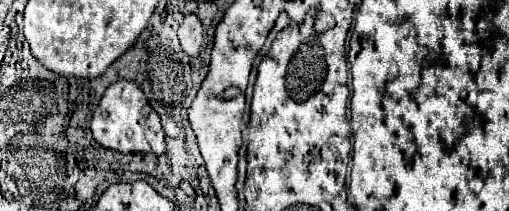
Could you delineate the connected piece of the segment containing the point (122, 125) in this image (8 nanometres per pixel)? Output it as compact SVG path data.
M119 80L105 90L97 110L93 112L91 130L93 130L93 138L103 148L117 150L121 154L131 154L131 152L163 154L165 152L165 134L159 116L151 108L141 88L131 80Z

